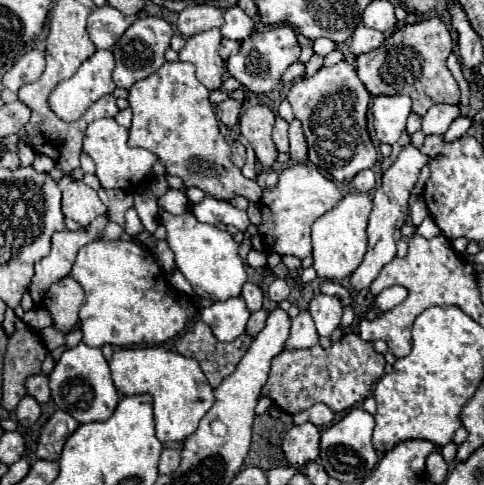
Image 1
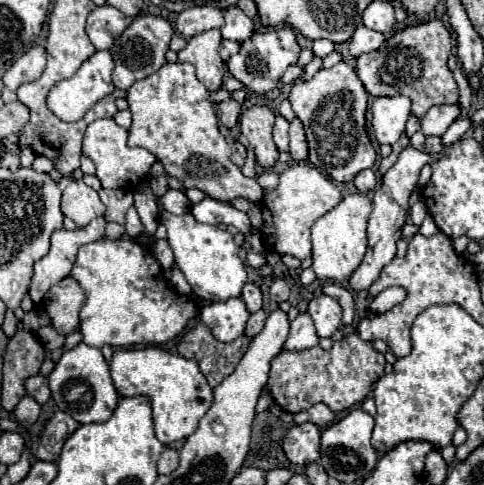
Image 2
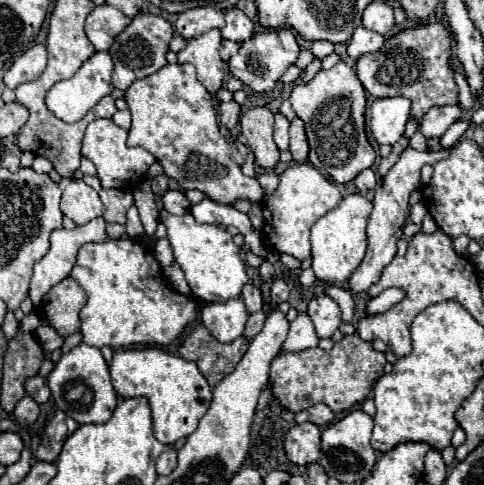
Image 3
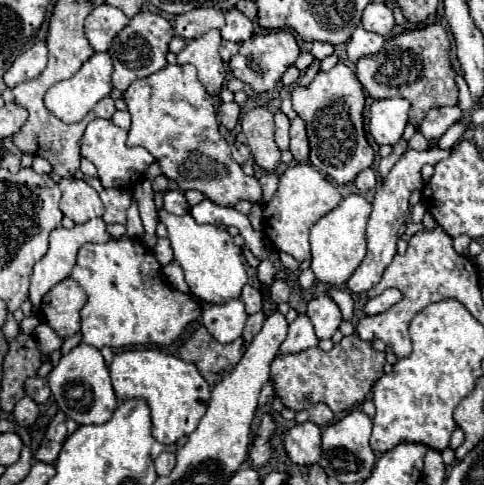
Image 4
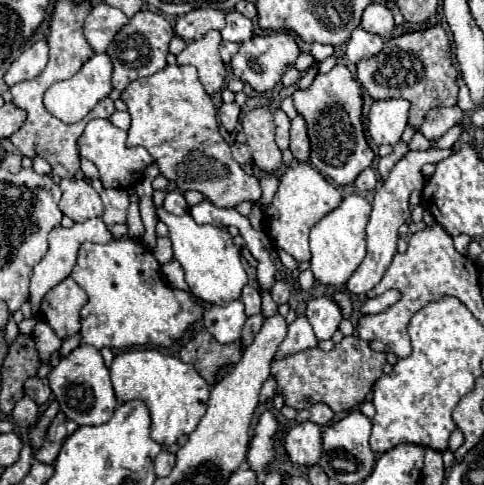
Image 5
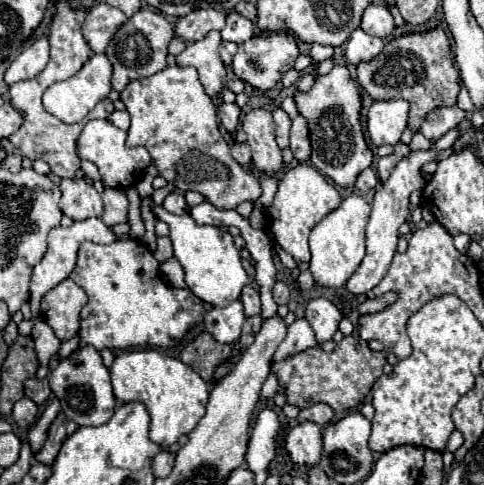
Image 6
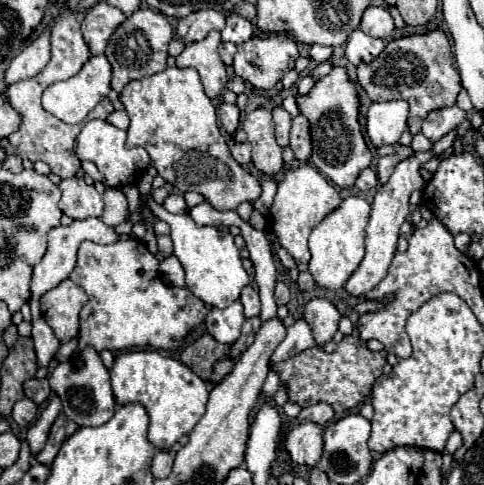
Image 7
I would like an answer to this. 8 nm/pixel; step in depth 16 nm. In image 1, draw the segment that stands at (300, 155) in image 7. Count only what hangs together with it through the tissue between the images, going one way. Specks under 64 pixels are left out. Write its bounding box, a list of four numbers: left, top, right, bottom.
[288,120,308,162]

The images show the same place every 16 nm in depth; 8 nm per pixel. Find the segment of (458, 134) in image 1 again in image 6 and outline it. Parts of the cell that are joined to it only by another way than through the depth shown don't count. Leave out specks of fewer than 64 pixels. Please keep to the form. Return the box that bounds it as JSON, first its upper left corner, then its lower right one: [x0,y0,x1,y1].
[434,128,458,152]

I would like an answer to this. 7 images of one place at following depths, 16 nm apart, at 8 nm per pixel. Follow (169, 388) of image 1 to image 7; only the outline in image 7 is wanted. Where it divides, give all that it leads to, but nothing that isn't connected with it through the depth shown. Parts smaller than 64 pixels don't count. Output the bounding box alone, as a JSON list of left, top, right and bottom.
[110,350,210,452]

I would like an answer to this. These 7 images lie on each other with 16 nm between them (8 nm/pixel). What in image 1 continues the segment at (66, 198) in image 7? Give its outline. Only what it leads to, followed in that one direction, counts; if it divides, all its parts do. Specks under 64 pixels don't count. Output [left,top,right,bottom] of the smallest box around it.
[58,176,106,226]

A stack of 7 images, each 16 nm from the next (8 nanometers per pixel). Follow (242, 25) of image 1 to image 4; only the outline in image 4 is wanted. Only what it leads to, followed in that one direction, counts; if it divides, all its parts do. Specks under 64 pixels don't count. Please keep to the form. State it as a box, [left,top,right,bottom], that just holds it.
[222,8,254,44]

